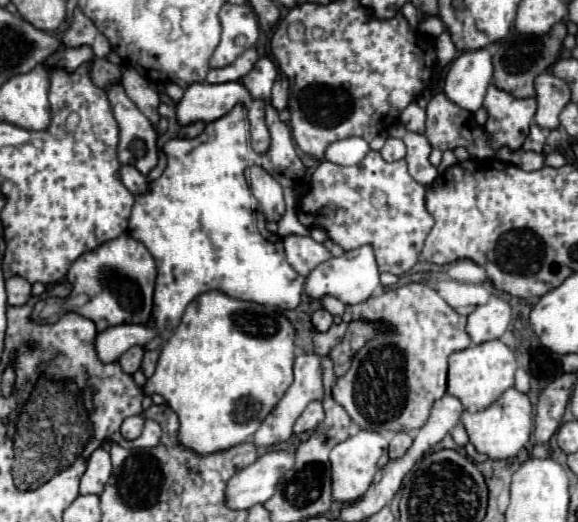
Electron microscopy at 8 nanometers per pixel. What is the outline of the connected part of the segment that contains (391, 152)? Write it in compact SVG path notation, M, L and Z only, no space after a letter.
M390 137L390 139L386 141L386 145L382 147L380 155L382 155L382 159L386 159L386 161L398 161L398 159L404 159L406 147L404 147L404 143L402 143L400 139L392 139L392 137Z

